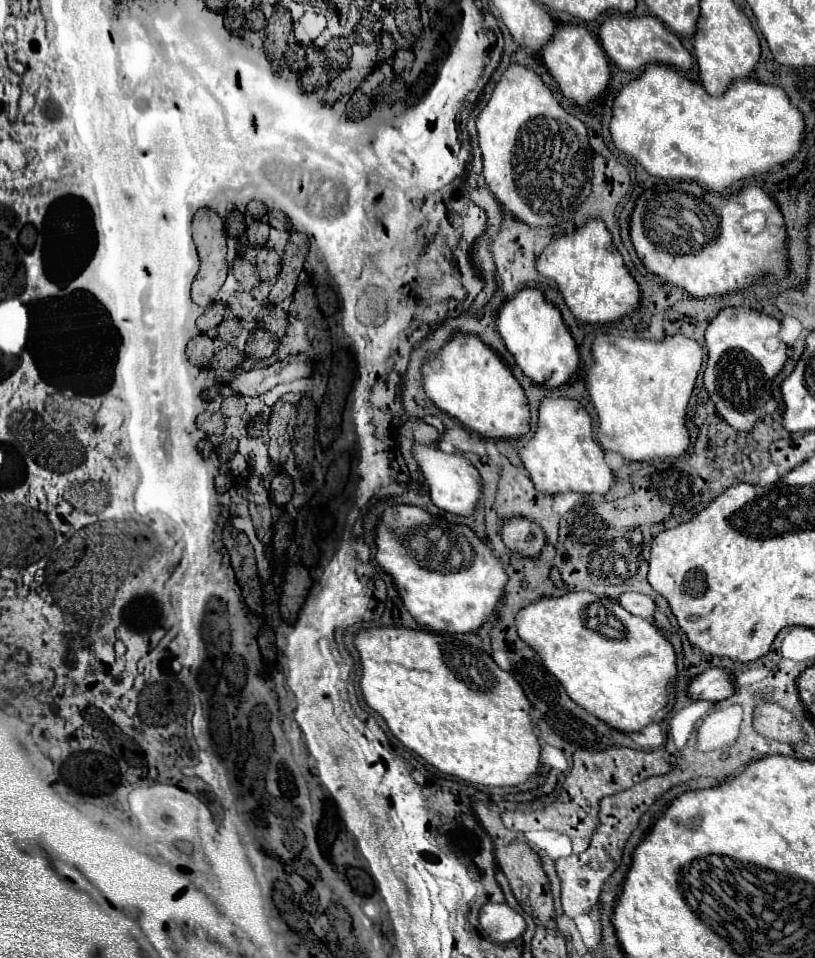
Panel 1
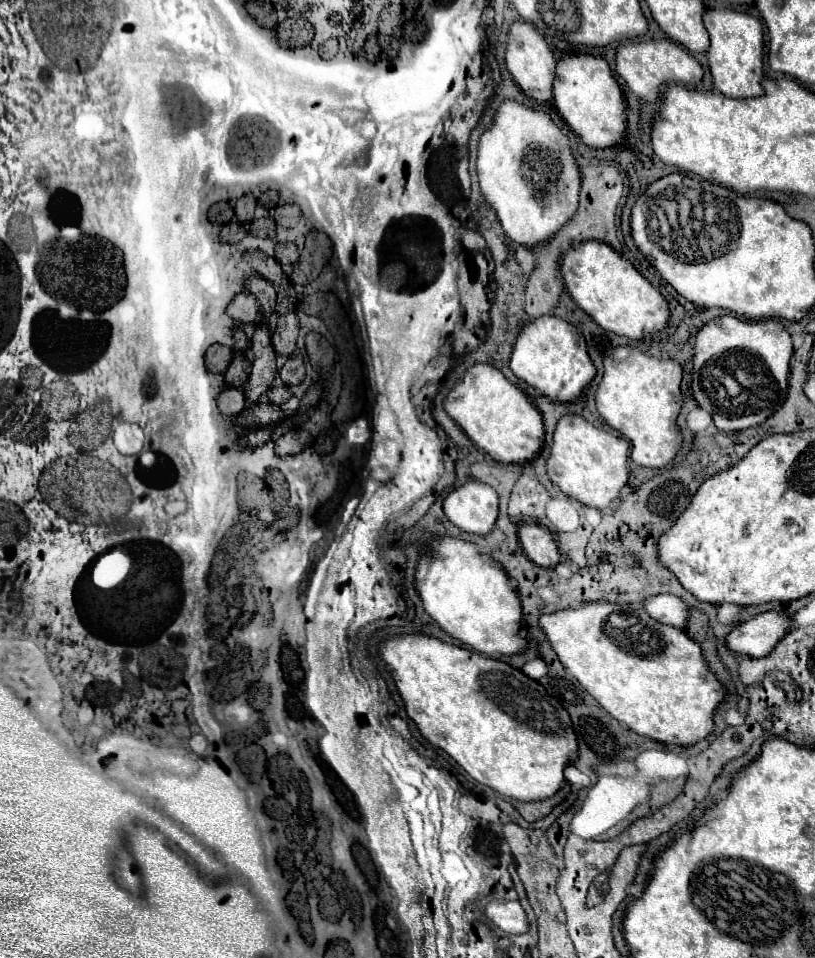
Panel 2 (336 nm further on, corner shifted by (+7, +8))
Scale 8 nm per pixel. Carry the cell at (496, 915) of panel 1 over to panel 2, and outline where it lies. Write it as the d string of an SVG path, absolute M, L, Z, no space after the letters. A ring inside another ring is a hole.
M493 900L485 908L485 918L499 926L505 934L523 934L527 932L525 910L517 900Z

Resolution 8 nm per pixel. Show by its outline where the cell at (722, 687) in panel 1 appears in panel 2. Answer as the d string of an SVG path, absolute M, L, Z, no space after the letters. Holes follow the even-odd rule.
M779 612L757 614L745 624L733 628L725 638L727 648L733 654L743 654L749 658L767 656L775 644L785 636L789 618Z

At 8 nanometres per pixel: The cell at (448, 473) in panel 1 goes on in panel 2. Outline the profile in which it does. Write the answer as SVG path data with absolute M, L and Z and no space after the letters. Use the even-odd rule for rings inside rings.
M469 478L443 500L445 516L461 530L487 534L497 520L497 492L477 478Z

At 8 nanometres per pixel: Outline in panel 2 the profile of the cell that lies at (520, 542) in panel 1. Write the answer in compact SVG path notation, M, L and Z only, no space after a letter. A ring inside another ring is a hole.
M523 524L519 528L519 544L525 556L529 556L529 560L533 560L537 566L553 568L555 564L559 564L561 554L547 528L539 524Z

